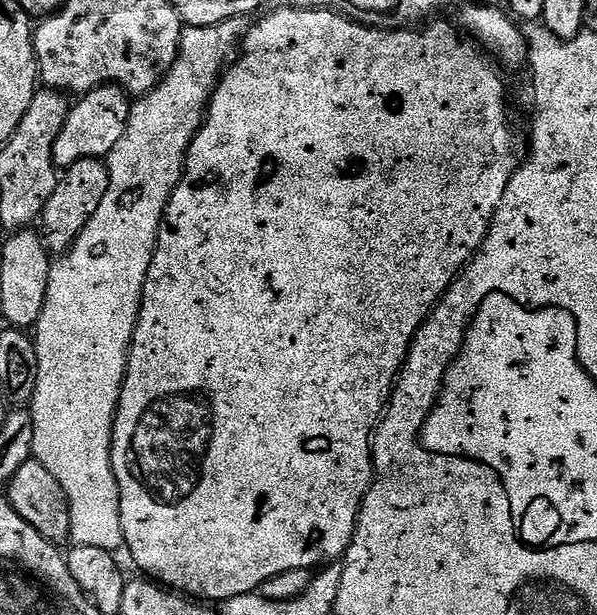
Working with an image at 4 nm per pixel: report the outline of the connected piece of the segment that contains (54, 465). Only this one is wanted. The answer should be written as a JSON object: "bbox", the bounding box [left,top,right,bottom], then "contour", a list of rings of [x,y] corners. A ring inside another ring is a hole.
{"bbox":[30,18,246,554],"contour":[[[237,18],[214,26],[185,27],[183,34],[180,36],[180,52],[176,55],[174,66],[170,66],[170,70],[164,75],[162,82],[153,92],[145,92],[143,96],[133,103],[132,113],[126,122],[126,134],[122,134],[122,138],[118,138],[118,146],[114,146],[114,150],[106,157],[108,173],[110,174],[110,186],[106,190],[106,198],[102,198],[102,206],[98,206],[98,210],[94,210],[94,218],[90,218],[90,222],[86,222],[82,234],[78,234],[78,238],[73,242],[71,250],[63,253],[53,263],[50,270],[50,278],[46,286],[46,302],[42,306],[42,314],[38,318],[34,329],[34,343],[38,354],[38,382],[34,386],[34,394],[30,401],[30,411],[34,422],[32,454],[39,464],[46,466],[46,470],[50,470],[50,474],[54,474],[54,478],[58,478],[58,486],[62,486],[62,490],[66,494],[70,506],[71,543],[75,546],[98,546],[98,550],[106,550],[113,554],[119,553],[124,548],[120,491],[118,490],[118,482],[114,478],[114,466],[112,465],[112,427],[116,421],[116,407],[120,401],[124,375],[128,369],[128,352],[132,349],[132,335],[136,329],[140,303],[144,297],[146,274],[150,270],[150,262],[154,258],[156,239],[160,233],[160,223],[164,221],[164,211],[178,186],[178,182],[182,178],[184,166],[188,163],[188,148],[192,145],[192,139],[196,136],[197,130],[204,123],[208,104],[212,100],[212,95],[220,82],[220,77],[224,75],[230,61],[237,55],[238,49],[241,47],[242,37],[246,31],[246,24],[244,23],[243,19]]]}

